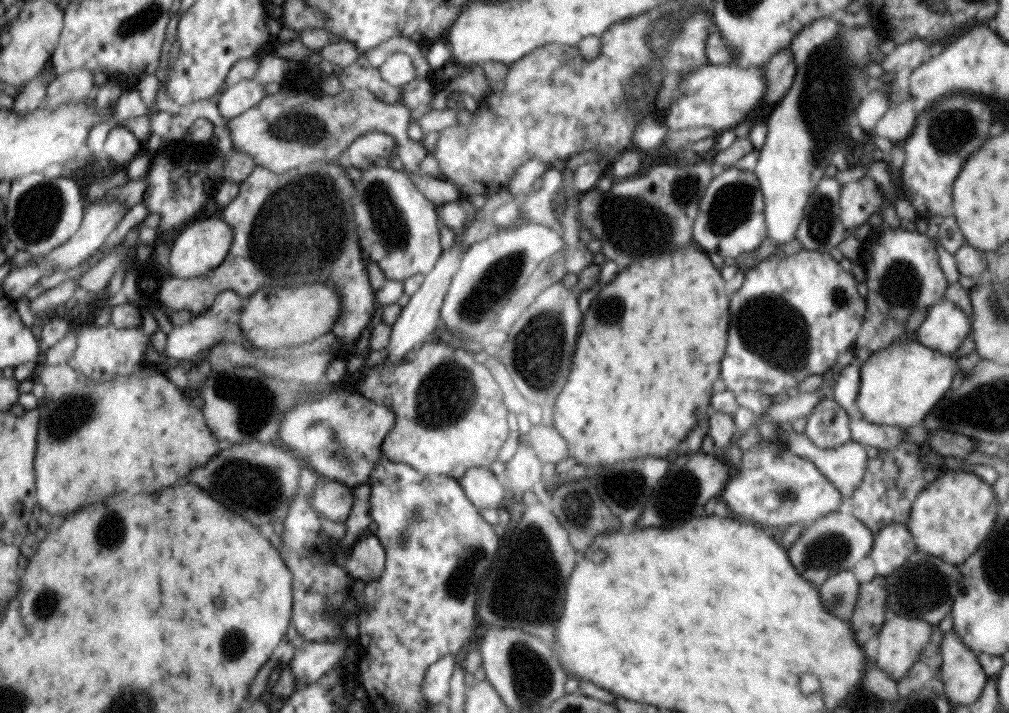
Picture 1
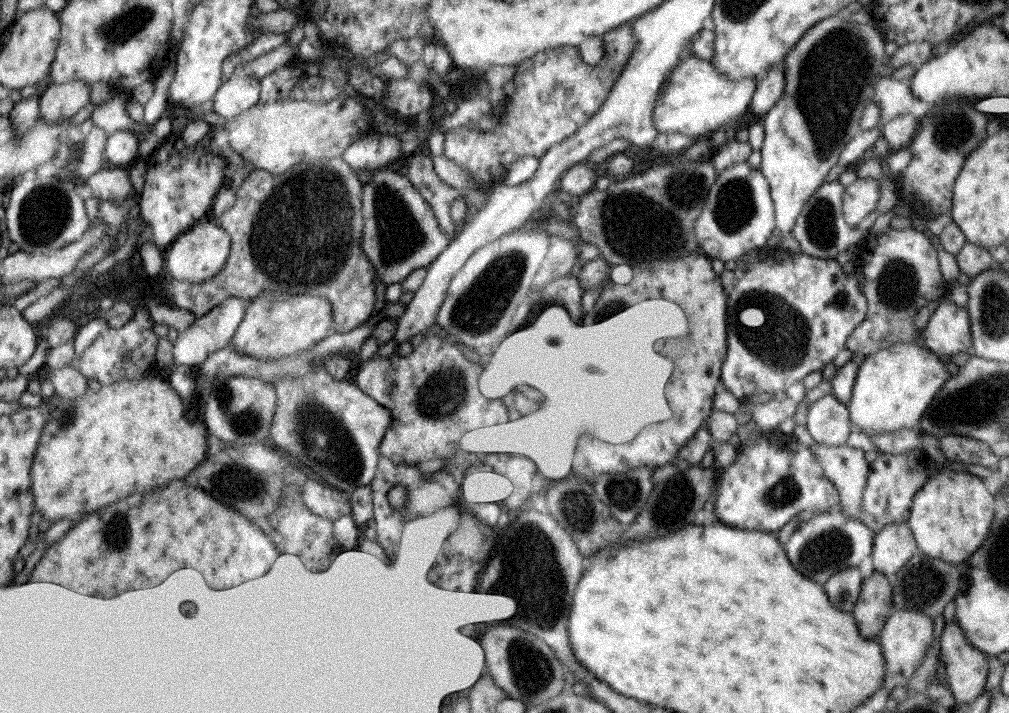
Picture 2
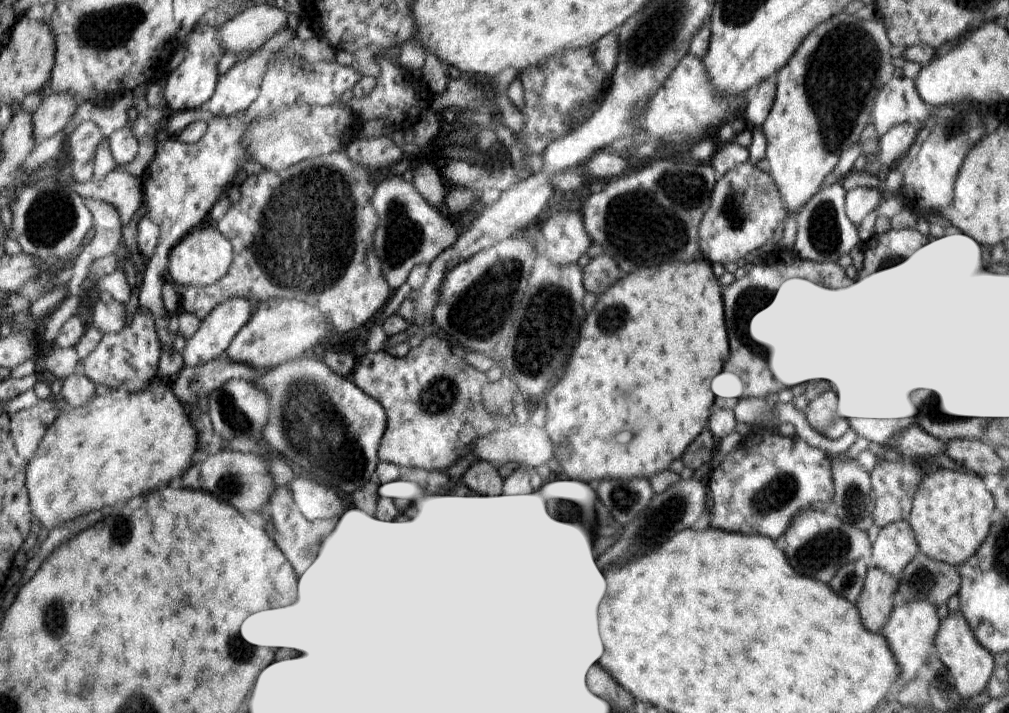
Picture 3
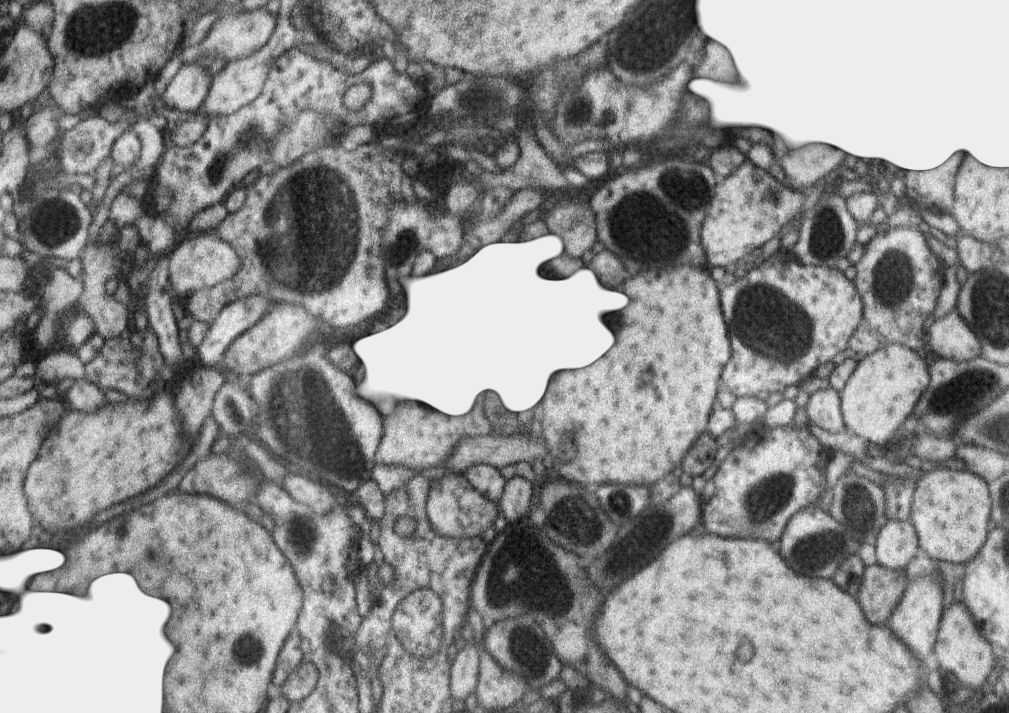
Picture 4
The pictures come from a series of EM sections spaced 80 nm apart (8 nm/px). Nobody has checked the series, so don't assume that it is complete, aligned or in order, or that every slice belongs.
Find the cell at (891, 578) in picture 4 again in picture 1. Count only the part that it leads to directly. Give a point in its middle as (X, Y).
(869, 618)

